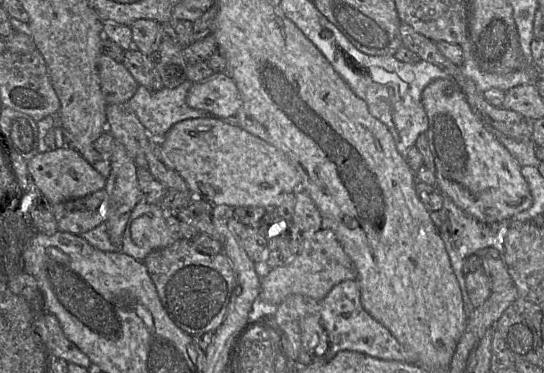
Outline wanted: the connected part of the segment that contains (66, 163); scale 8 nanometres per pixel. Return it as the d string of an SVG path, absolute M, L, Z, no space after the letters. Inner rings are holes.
M69 146L38 153L27 161L27 167L34 183L50 206L87 196L106 187L106 178L97 172L77 150Z

